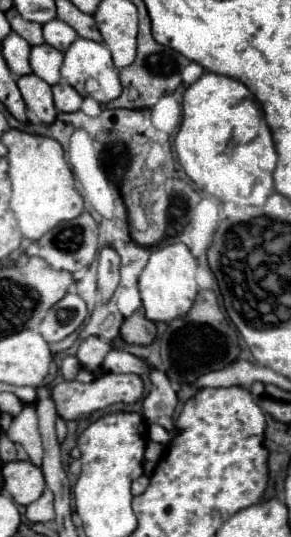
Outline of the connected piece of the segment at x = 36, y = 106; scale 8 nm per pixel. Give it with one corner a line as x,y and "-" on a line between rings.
25,75
23,79
17,79
17,85
27,109
33,111
45,125
53,125
57,119
57,111
53,105
51,87
37,75

